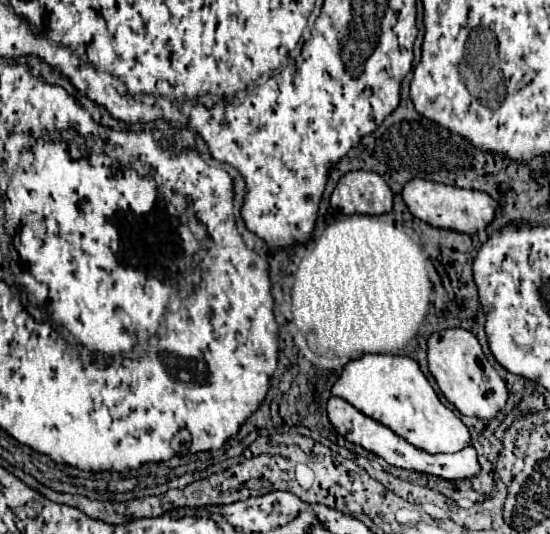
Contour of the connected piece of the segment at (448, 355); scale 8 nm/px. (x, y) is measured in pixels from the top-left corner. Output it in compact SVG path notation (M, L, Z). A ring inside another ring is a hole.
M464 328L436 332L428 340L428 364L442 394L464 414L476 418L496 418L508 400L504 380L498 376L494 366L486 360L480 342L474 334Z

